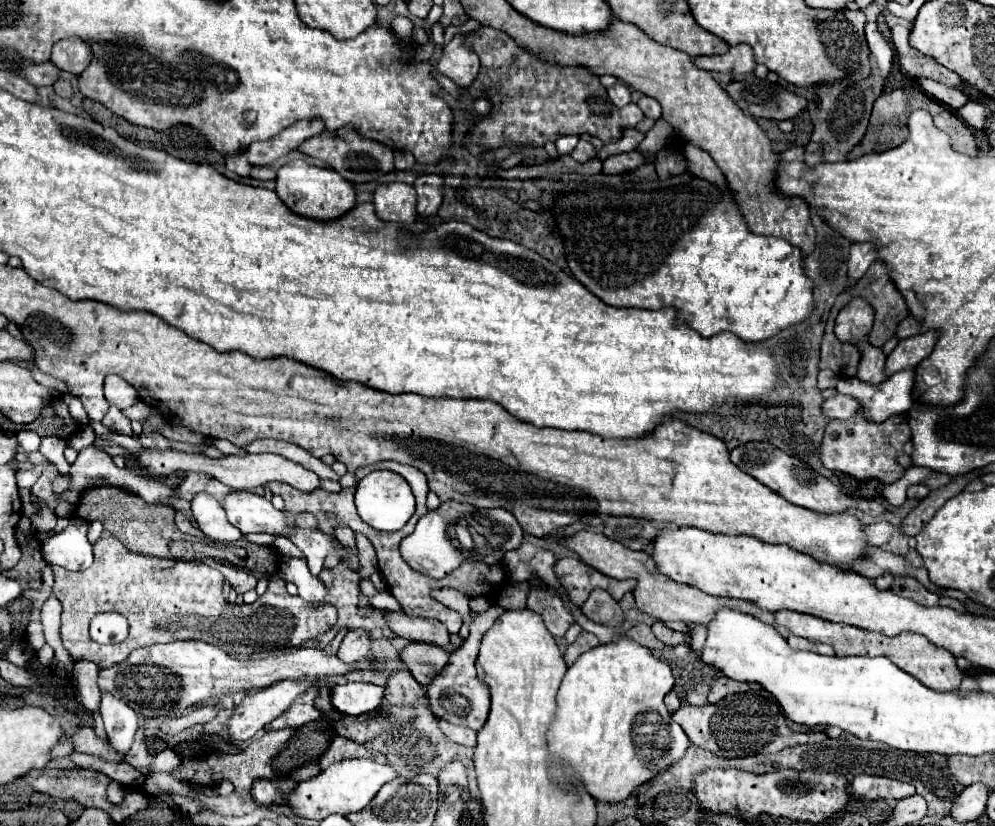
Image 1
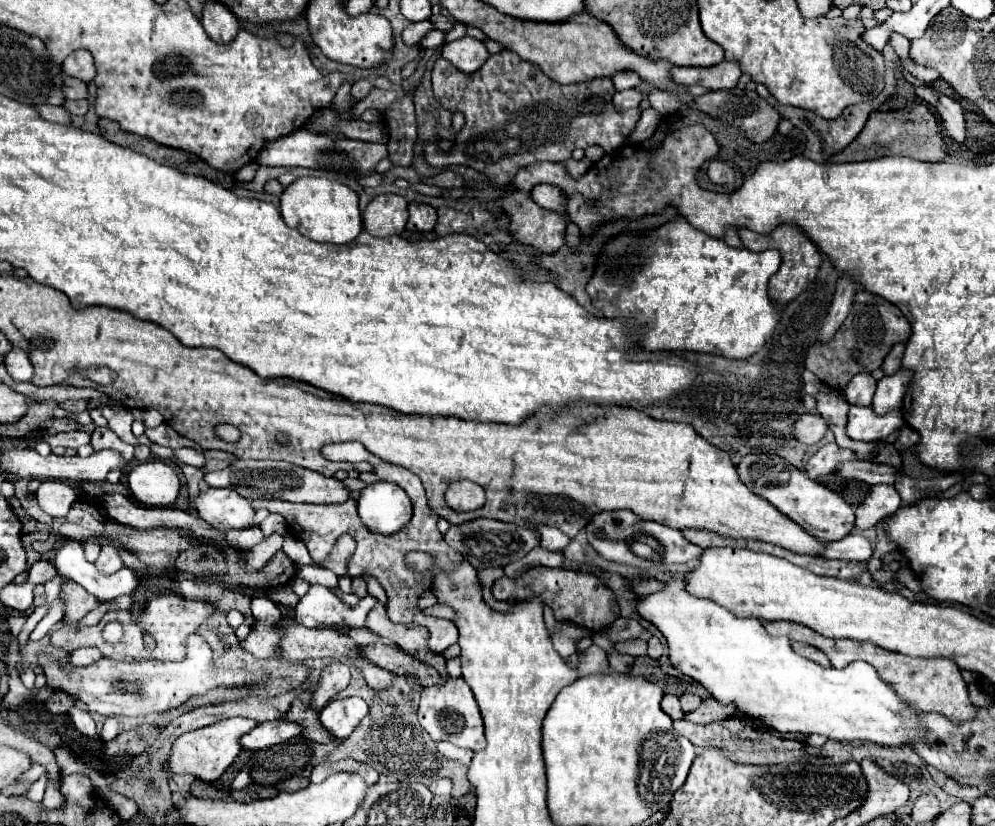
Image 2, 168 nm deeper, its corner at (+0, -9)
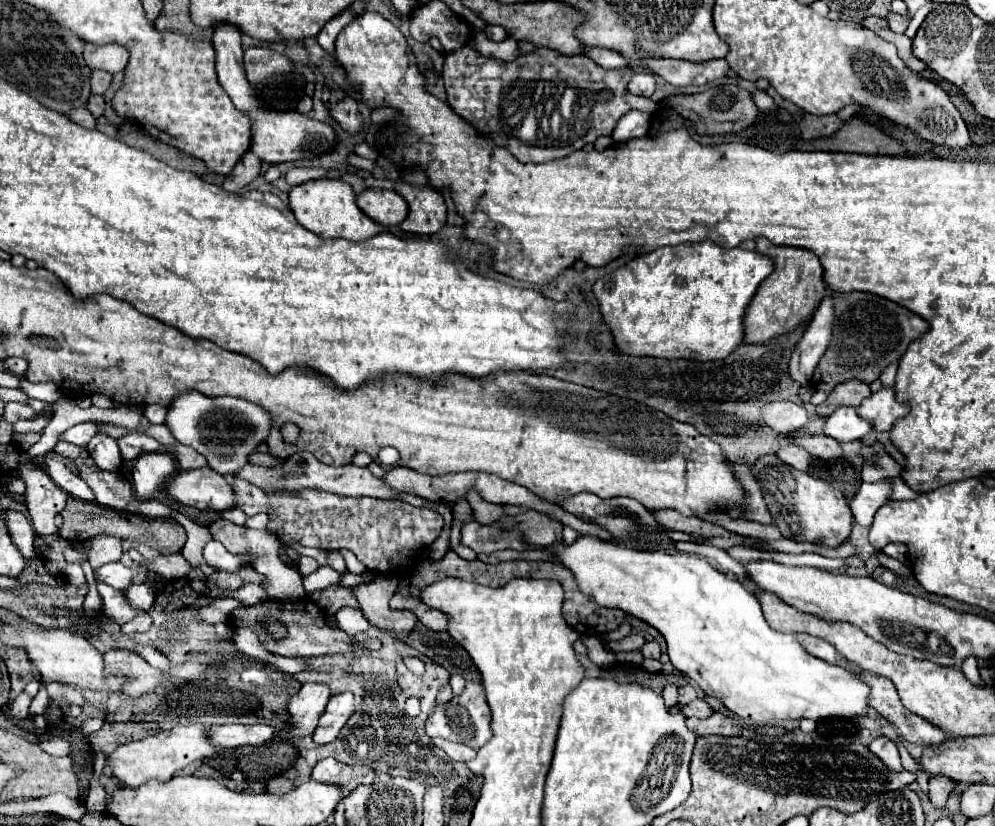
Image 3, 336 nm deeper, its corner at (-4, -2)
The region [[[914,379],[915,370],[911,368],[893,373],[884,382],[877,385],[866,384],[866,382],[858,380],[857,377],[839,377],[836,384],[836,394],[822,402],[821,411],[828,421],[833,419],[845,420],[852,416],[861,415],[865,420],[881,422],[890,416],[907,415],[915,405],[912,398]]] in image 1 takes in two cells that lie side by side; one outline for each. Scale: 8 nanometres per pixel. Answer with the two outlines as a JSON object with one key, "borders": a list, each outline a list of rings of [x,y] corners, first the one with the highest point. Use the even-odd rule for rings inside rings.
{"borders":[[[[915,370],[893,373],[881,384],[866,384],[857,377],[839,377],[836,393],[854,397],[860,404],[858,415],[865,420],[885,421],[890,416],[907,415],[915,405],[912,398]]],[[[836,393],[832,398],[822,402],[821,411],[828,421],[833,419],[845,420],[858,415],[860,404],[854,397]]]]}

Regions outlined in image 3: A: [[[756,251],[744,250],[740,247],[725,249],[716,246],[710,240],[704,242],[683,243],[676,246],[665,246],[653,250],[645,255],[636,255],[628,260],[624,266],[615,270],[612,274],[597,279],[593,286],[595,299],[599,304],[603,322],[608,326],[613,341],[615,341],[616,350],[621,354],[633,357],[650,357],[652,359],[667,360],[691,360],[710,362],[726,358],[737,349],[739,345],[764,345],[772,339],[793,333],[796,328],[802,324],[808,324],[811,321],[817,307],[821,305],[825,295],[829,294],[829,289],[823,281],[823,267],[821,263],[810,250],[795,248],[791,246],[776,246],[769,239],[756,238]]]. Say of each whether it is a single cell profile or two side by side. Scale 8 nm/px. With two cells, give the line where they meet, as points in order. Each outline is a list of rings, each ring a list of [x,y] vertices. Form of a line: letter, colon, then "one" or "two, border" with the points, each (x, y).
A: two, border (755, 251), (767, 256), (773, 269), (759, 283), (744, 309), (741, 317), (742, 344)

